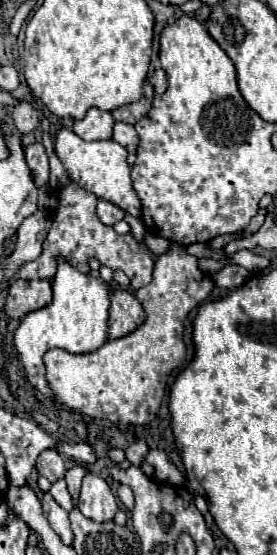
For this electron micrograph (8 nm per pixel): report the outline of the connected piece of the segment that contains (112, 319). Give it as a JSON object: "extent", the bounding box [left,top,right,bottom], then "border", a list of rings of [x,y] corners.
{"extent":[108,289,146,339],"border":[[[116,289],[110,297],[110,317],[108,317],[108,339],[118,339],[134,329],[138,329],[146,319],[140,301],[132,291]]]}

